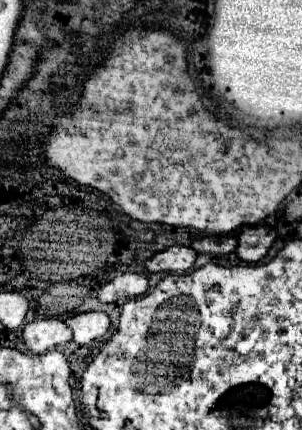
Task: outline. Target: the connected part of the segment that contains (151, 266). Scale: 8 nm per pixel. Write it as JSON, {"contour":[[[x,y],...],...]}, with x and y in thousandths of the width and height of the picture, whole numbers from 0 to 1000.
{"contour":[[[560,574],[520,593],[507,593],[500,602],[487,602],[480,621],[493,635],[606,635],[626,630],[646,612],[652,588],[632,574]]]}

